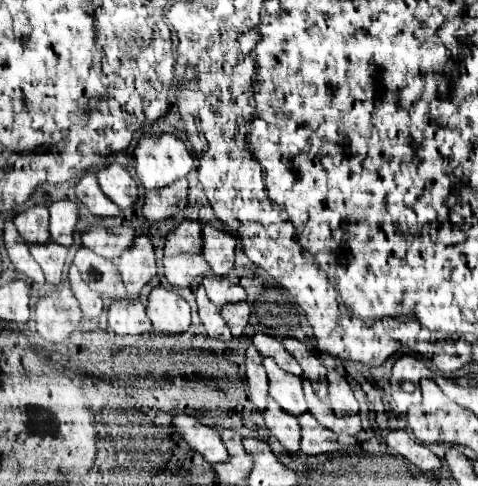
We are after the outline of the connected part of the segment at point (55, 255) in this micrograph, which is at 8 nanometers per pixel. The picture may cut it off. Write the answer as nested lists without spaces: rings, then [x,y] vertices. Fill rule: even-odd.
[[[50,242],[48,246],[30,246],[30,254],[40,264],[46,282],[60,284],[68,250],[64,250],[64,246],[56,246],[54,242]]]

